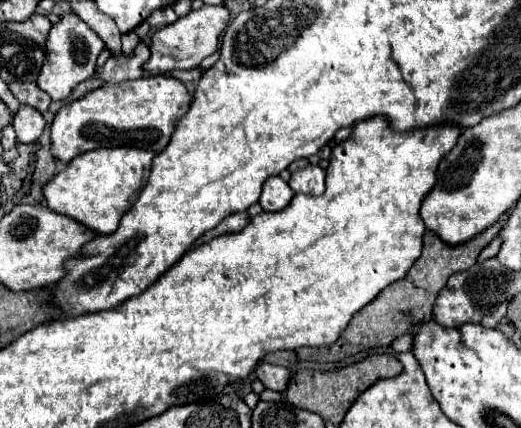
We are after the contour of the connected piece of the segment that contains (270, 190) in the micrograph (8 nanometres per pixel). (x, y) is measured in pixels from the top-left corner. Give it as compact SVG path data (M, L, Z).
M269 177L263 185L259 205L263 207L263 211L281 211L289 205L293 195L295 193L291 191L289 183L285 183L281 177Z

